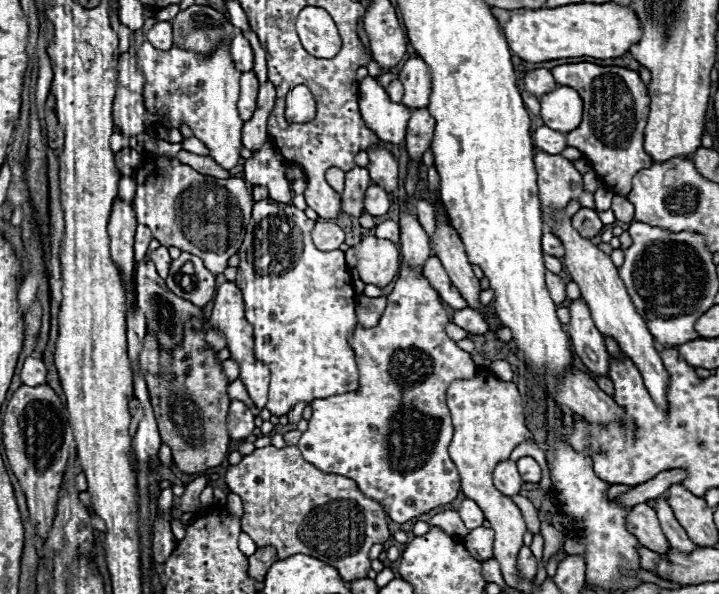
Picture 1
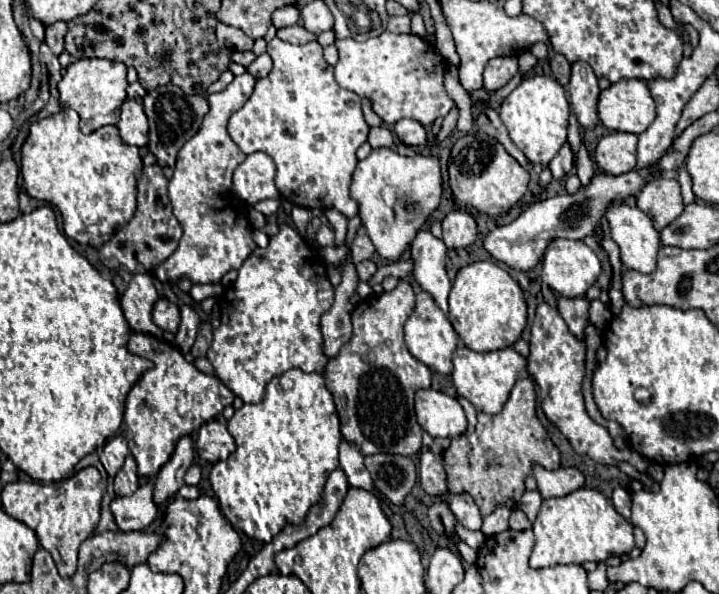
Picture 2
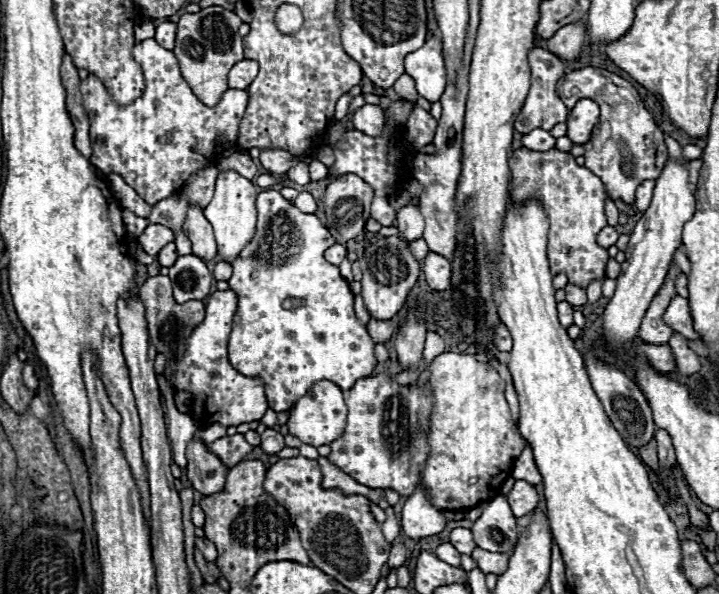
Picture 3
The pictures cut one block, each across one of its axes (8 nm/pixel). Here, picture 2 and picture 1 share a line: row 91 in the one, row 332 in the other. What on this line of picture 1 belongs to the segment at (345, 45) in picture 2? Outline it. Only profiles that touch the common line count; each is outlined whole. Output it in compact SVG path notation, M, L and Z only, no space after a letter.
M402 262L396 286L388 294L388 304L378 324L372 328L356 324L348 336L348 344L354 350L360 370L358 390L354 394L334 394L312 400L312 418L308 422L308 430L298 442L308 462L316 464L316 468L322 472L340 474L354 480L360 492L366 498L380 502L388 518L396 524L426 514L436 506L450 504L460 492L460 476L448 456L452 422L446 408L446 390L454 380L472 378L476 368L470 360L470 354L460 350L456 342L444 332L446 322L450 322L450 318L440 304L438 292L428 284L420 270L414 270Z

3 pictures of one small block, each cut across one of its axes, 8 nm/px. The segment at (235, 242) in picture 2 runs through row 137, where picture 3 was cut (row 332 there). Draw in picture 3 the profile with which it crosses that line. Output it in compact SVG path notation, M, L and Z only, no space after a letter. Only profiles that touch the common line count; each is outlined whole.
M216 290L208 298L206 318L202 324L194 328L186 342L186 354L180 362L166 366L166 374L172 374L172 382L176 390L186 390L192 394L192 406L196 420L202 426L222 424L222 426L238 426L244 422L260 420L268 408L266 394L260 378L246 378L236 372L228 362L228 338L232 330L232 316L236 312L238 298L232 290Z

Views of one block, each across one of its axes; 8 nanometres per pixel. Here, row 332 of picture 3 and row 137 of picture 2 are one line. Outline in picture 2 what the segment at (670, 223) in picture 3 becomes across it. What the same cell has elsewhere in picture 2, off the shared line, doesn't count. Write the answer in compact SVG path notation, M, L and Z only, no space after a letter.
M614 132L604 136L594 152L594 162L606 174L620 176L636 166L638 136L628 132Z

